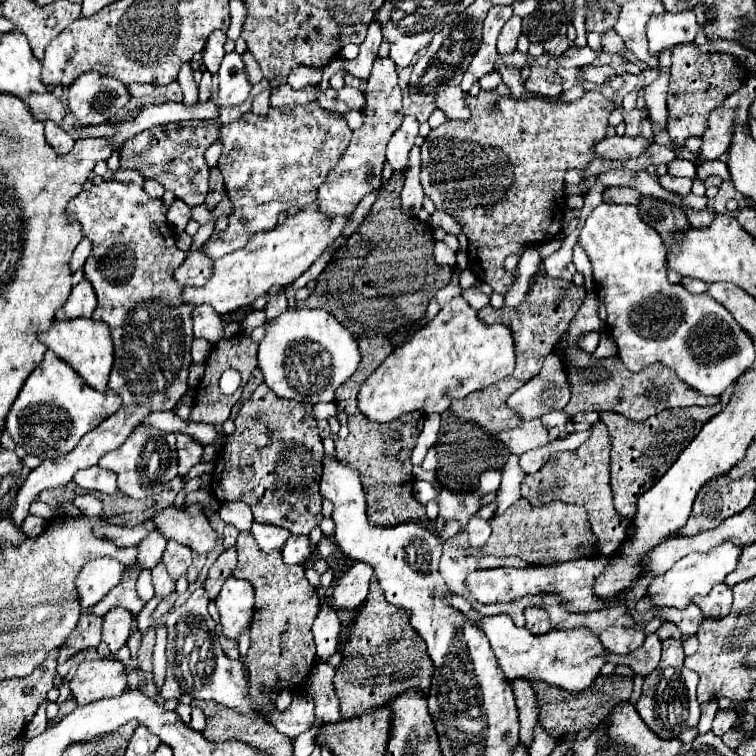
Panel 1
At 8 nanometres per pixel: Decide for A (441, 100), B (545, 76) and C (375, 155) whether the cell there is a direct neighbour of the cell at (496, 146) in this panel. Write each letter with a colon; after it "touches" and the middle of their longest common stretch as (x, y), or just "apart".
A: touches (468, 109)
B: touches (543, 97)
C: apart

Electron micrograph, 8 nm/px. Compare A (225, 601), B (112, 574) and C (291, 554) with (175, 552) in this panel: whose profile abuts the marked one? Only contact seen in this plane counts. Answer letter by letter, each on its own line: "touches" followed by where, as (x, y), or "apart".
A: apart
B: apart
C: apart

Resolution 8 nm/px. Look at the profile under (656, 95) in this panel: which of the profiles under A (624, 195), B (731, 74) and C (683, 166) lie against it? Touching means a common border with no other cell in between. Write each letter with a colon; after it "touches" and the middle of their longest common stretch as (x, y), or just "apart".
A: apart
B: touches (667, 87)
C: apart

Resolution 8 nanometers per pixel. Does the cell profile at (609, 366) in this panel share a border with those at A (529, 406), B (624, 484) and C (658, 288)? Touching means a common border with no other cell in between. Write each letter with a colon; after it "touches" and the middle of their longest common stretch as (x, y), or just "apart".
A: touches (566, 377)
B: touches (658, 412)
C: touches (668, 367)

